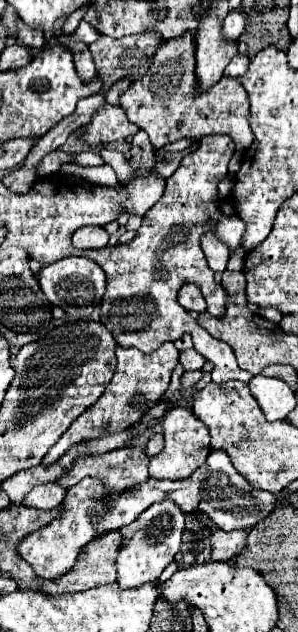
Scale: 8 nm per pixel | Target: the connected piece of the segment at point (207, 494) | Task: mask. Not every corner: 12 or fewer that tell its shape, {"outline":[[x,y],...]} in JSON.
{"outline":[[224,451],[180,481],[68,489],[60,515],[16,551],[58,579],[90,541],[160,499],[222,531],[250,529],[280,493],[248,487]]}

